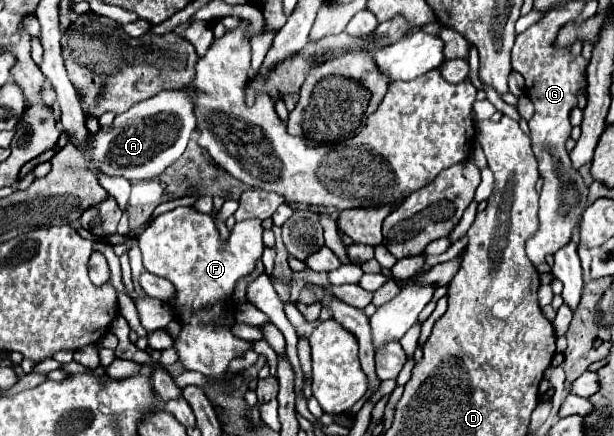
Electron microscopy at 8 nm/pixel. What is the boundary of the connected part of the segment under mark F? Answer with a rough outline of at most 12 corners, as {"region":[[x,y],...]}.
{"region":[[180,206],[138,238],[144,268],[176,286],[186,370],[225,378],[250,342],[214,328],[262,256],[262,220],[224,244]]}

